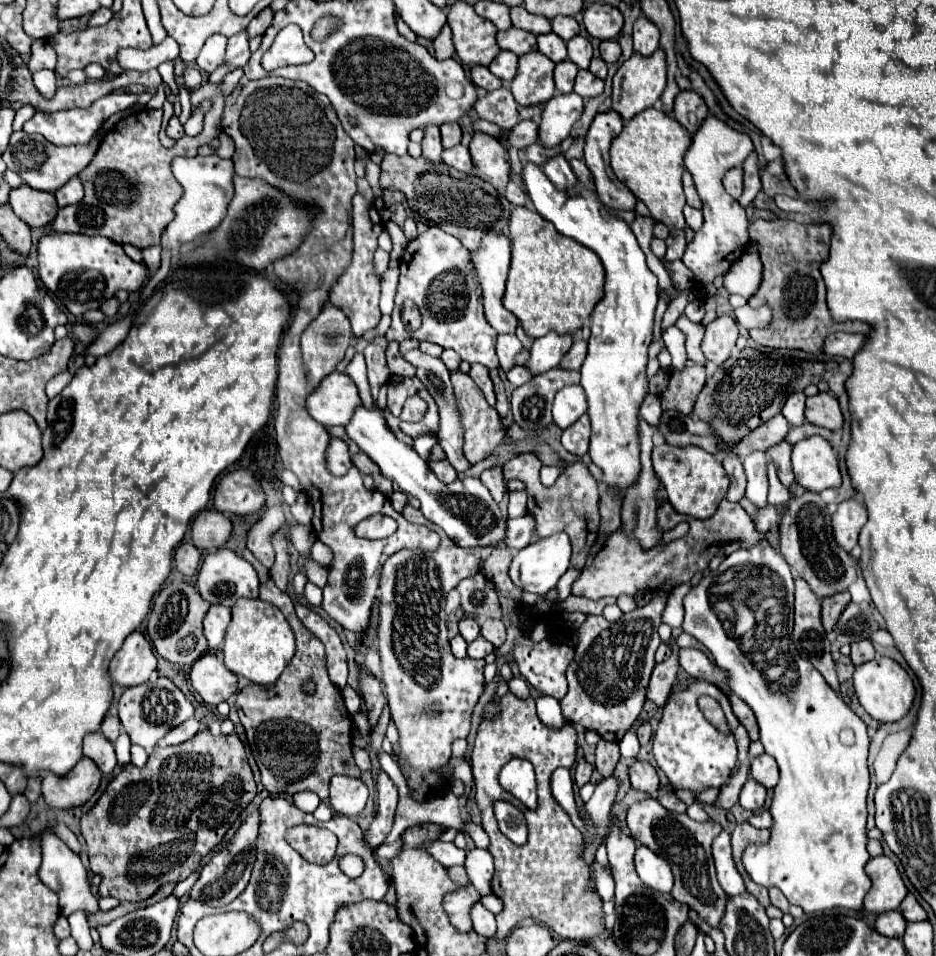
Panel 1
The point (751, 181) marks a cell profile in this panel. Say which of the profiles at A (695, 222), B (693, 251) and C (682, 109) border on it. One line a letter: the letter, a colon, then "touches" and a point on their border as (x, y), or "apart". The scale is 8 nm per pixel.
A: apart
B: touches (740, 204)
C: apart

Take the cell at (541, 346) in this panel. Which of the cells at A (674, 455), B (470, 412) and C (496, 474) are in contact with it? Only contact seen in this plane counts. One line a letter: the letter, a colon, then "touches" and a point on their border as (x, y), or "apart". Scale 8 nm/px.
A: apart
B: apart
C: apart

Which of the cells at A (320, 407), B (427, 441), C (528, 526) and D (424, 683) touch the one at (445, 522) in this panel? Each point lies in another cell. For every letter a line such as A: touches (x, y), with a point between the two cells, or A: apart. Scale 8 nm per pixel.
A: touches (352, 415)
B: touches (418, 455)
C: touches (505, 532)
D: touches (445, 532)

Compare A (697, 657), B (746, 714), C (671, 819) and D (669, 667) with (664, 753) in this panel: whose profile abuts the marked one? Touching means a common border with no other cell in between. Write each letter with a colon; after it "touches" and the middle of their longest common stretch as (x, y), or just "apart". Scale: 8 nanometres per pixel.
A: touches (711, 683)
B: touches (732, 709)
C: apart
D: touches (666, 699)

